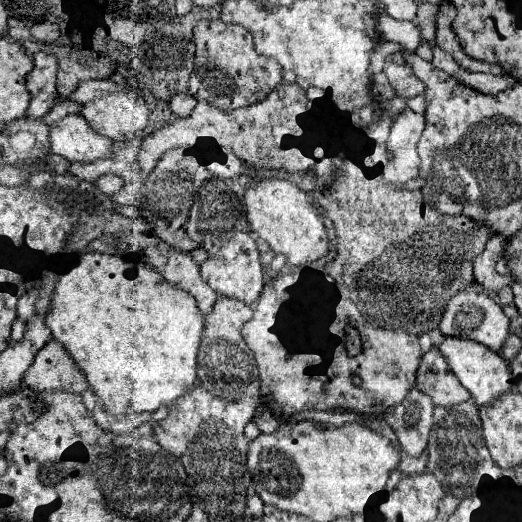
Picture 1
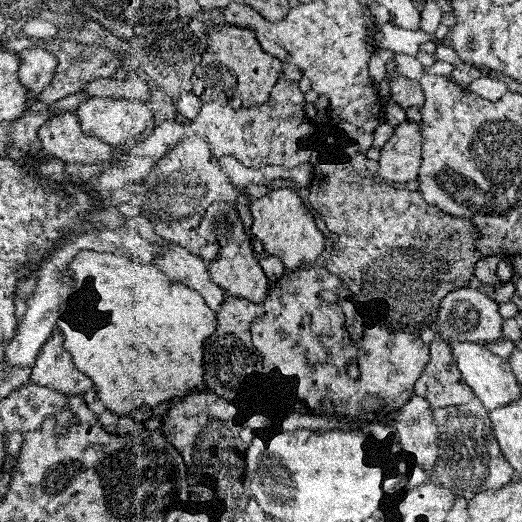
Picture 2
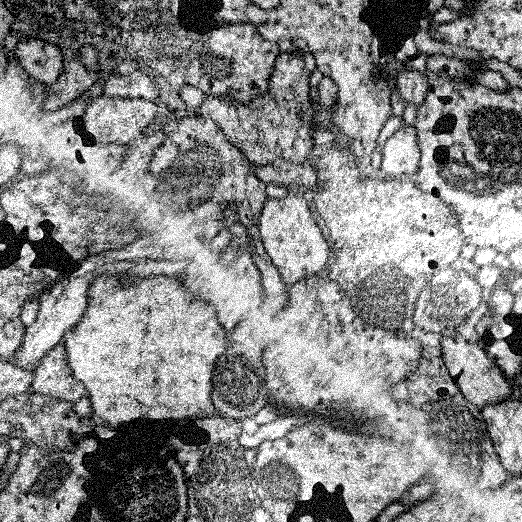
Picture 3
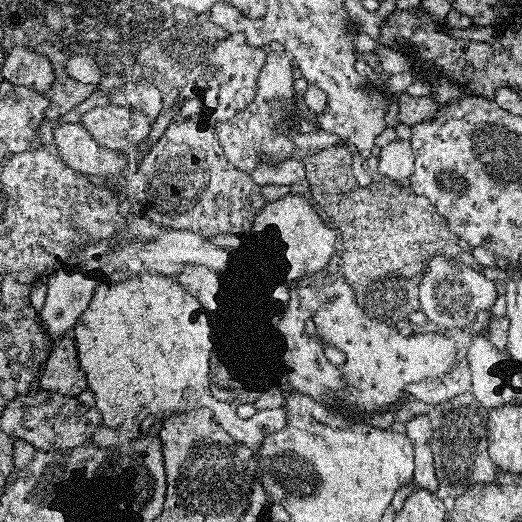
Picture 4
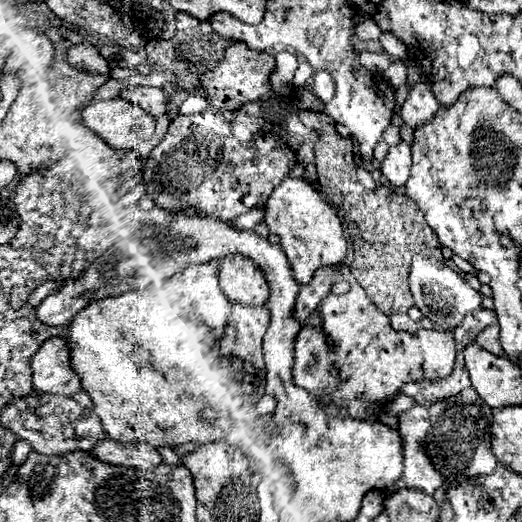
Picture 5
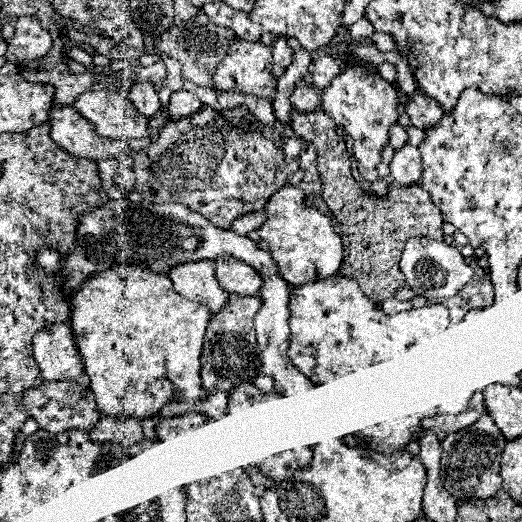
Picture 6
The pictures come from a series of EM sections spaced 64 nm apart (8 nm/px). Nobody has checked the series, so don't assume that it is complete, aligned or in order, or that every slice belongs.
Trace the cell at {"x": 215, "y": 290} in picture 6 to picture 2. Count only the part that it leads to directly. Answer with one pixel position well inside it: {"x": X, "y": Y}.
{"x": 186, "y": 269}

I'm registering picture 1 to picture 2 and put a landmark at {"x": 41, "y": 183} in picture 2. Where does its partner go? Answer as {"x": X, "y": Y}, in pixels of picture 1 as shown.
{"x": 55, "y": 189}

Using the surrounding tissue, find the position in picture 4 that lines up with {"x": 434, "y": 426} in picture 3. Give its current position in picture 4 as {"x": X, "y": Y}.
{"x": 441, "y": 423}

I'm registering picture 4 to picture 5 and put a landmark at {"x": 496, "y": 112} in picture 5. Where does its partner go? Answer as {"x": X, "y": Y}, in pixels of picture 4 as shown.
{"x": 503, "y": 122}

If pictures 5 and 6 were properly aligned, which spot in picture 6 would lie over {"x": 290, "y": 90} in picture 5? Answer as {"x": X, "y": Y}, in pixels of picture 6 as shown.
{"x": 285, "y": 84}

